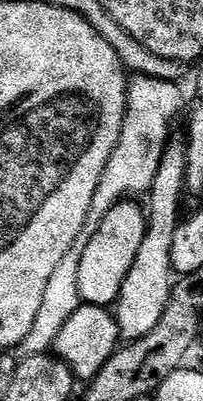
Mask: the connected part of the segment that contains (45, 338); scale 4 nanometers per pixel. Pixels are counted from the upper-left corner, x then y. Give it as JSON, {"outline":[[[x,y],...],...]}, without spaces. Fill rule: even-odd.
{"outline":[[[143,74],[136,75],[130,81],[129,95],[125,101],[125,119],[119,136],[119,144],[115,148],[115,152],[111,152],[111,160],[107,160],[107,168],[103,168],[103,176],[99,176],[99,188],[95,188],[95,197],[91,200],[91,212],[87,212],[87,220],[83,220],[83,228],[79,231],[73,250],[67,252],[67,256],[63,256],[63,261],[59,263],[59,268],[55,268],[55,273],[51,275],[51,280],[47,283],[47,292],[43,296],[43,304],[40,306],[39,312],[35,315],[35,324],[31,324],[31,332],[27,332],[27,336],[23,336],[21,341],[19,347],[21,358],[50,353],[53,350],[55,340],[59,336],[59,331],[63,328],[63,324],[67,324],[67,320],[71,320],[72,314],[82,306],[81,293],[79,292],[79,260],[83,260],[83,248],[87,248],[87,244],[91,244],[91,236],[95,236],[95,232],[99,232],[99,224],[103,224],[103,216],[107,216],[107,212],[111,212],[111,208],[115,208],[120,202],[137,196],[133,194],[145,196],[152,189],[160,161],[163,159],[165,149],[171,143],[169,133],[172,132],[173,125],[176,124],[177,117],[181,114],[181,109],[184,106],[186,109],[187,106],[187,98],[185,102],[185,94],[180,90],[181,88],[178,83],[159,80]]]}

